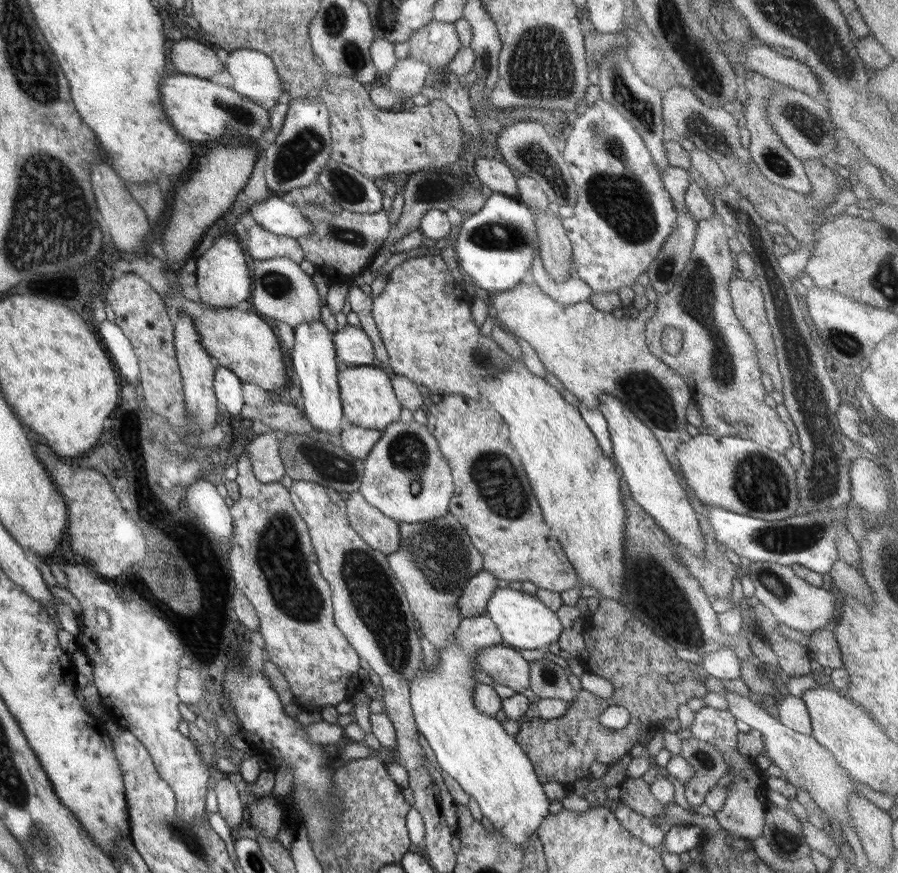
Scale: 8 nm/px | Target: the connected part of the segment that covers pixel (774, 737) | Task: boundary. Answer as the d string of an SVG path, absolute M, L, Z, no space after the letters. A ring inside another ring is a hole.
M733 690L721 692L727 701L727 710L735 720L743 722L748 730L755 729L761 733L764 740L765 755L769 757L779 770L781 776L795 788L805 790L818 808L827 812L839 824L849 824L847 814L847 799L849 795L859 795L862 786L846 774L837 764L837 760L823 748L811 735L799 734L797 731L782 726L777 720L767 715L754 698L742 697Z

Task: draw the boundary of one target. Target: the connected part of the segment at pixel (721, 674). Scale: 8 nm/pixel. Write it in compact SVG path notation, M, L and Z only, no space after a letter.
M721 647L711 653L702 655L700 666L708 676L722 681L732 681L740 676L740 664L731 647Z

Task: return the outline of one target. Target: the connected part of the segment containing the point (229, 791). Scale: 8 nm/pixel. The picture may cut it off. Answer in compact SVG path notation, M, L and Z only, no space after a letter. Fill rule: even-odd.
M219 776L213 789L217 810L223 820L225 820L227 827L230 828L230 826L239 824L246 800L237 794L235 785L228 779Z

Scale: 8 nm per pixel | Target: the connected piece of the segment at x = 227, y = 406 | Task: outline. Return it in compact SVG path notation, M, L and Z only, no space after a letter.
M227 368L215 369L213 390L221 411L229 412L233 416L240 414L244 405L241 385L241 380Z

